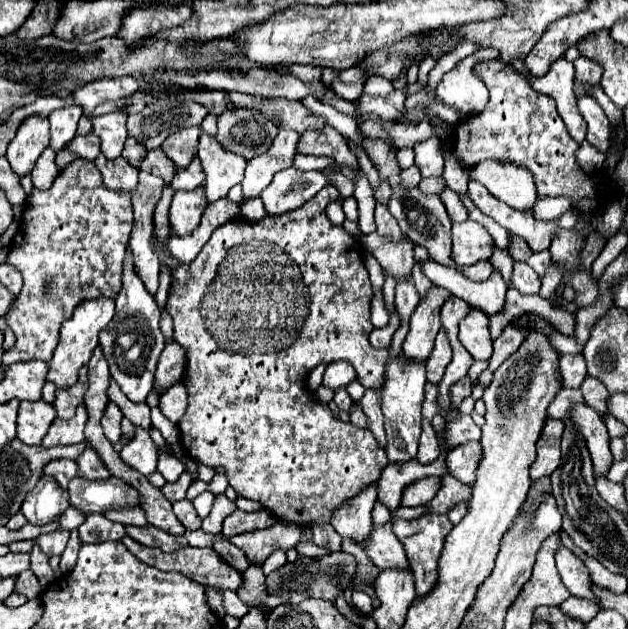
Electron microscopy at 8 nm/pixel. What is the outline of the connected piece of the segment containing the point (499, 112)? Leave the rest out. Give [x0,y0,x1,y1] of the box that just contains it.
[452,60,612,204]

